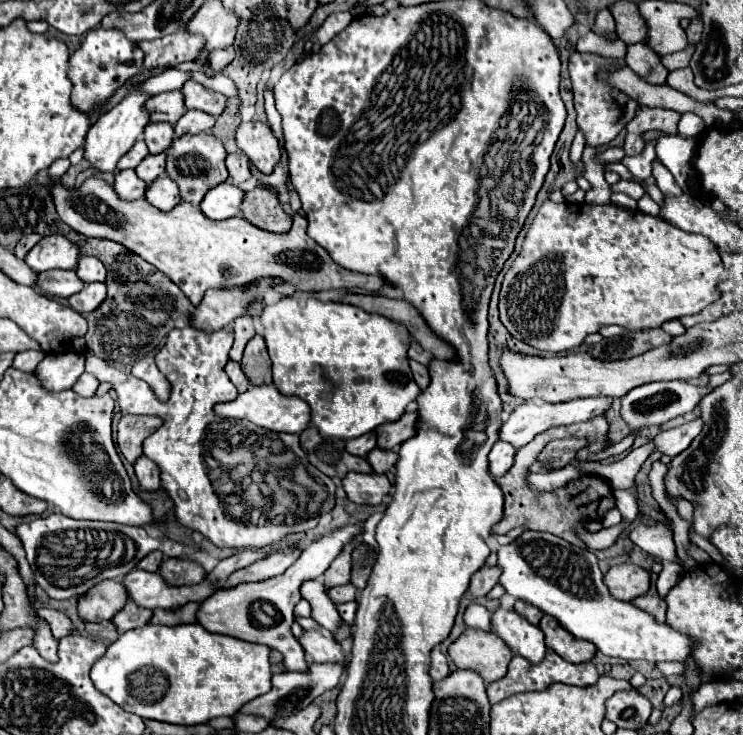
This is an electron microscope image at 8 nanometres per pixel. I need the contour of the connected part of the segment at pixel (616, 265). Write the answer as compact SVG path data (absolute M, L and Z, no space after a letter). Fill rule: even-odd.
M545 201L539 209L539 213L535 215L523 249L519 253L519 257L513 261L511 269L505 273L503 279L503 289L501 289L501 299L499 299L499 313L501 313L501 321L505 323L507 331L519 339L529 343L531 347L539 349L539 351L549 351L549 353L561 353L561 351L569 351L573 347L579 347L587 335L597 333L601 327L605 325L623 325L629 329L653 329L653 327L661 327L665 321L669 319L679 319L683 315L695 315L697 311L705 309L707 305L711 305L713 301L719 299L719 291L717 291L717 283L727 279L727 271L723 269L719 251L715 249L715 245L703 237L703 235L691 235L687 231L679 231L679 227L667 223L661 217L651 217L645 215L641 211L629 211L629 209L621 209L617 205L589 205L589 203L553 203L553 201Z

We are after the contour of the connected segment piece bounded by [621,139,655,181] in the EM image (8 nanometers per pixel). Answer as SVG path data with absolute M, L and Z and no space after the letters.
M655 139L645 143L645 151L641 155L635 157L625 157L621 163L629 169L631 177L637 181L645 181L651 177L651 169L653 169L653 161L655 161Z

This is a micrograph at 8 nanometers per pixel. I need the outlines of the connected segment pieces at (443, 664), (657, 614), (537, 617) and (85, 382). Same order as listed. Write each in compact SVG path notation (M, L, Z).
M437 647L431 651L431 669L429 669L429 675L433 677L433 681L439 681L439 679L449 675L447 659L445 659L445 655Z
M643 595L643 597L635 597L631 603L635 603L635 607L639 607L639 609L647 611L649 615L653 615L657 623L665 623L665 611L667 611L665 599Z
M517 601L515 603L515 611L519 613L519 615L523 615L529 623L533 623L533 625L539 625L539 621L541 621L541 617L543 617L543 613L537 609L537 607L533 607L533 605L529 605L529 603L523 603L523 601Z
M83 373L71 389L81 397L91 397L91 395L95 395L97 385L99 385L99 381L91 373Z

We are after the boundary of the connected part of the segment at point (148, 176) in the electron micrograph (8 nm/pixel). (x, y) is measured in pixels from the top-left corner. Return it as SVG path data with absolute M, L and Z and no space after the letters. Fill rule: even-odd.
M165 153L147 155L147 159L143 159L143 163L139 163L139 167L135 167L135 173L145 183L153 183L163 171L165 171Z

